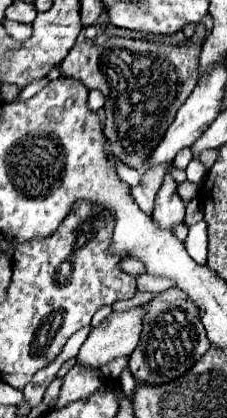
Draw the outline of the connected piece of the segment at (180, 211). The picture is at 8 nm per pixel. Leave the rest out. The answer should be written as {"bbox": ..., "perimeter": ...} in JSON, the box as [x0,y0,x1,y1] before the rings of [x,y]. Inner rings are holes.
{"bbox":[151,166,185,232],"perimeter":[[[169,166],[167,170],[167,176],[165,176],[165,182],[161,186],[161,190],[157,192],[157,202],[155,202],[155,210],[151,214],[151,218],[155,220],[155,224],[159,228],[165,228],[169,232],[173,232],[173,228],[177,224],[183,222],[185,218],[185,202],[177,196],[175,188],[175,180],[171,178],[171,170],[173,166]]]}

